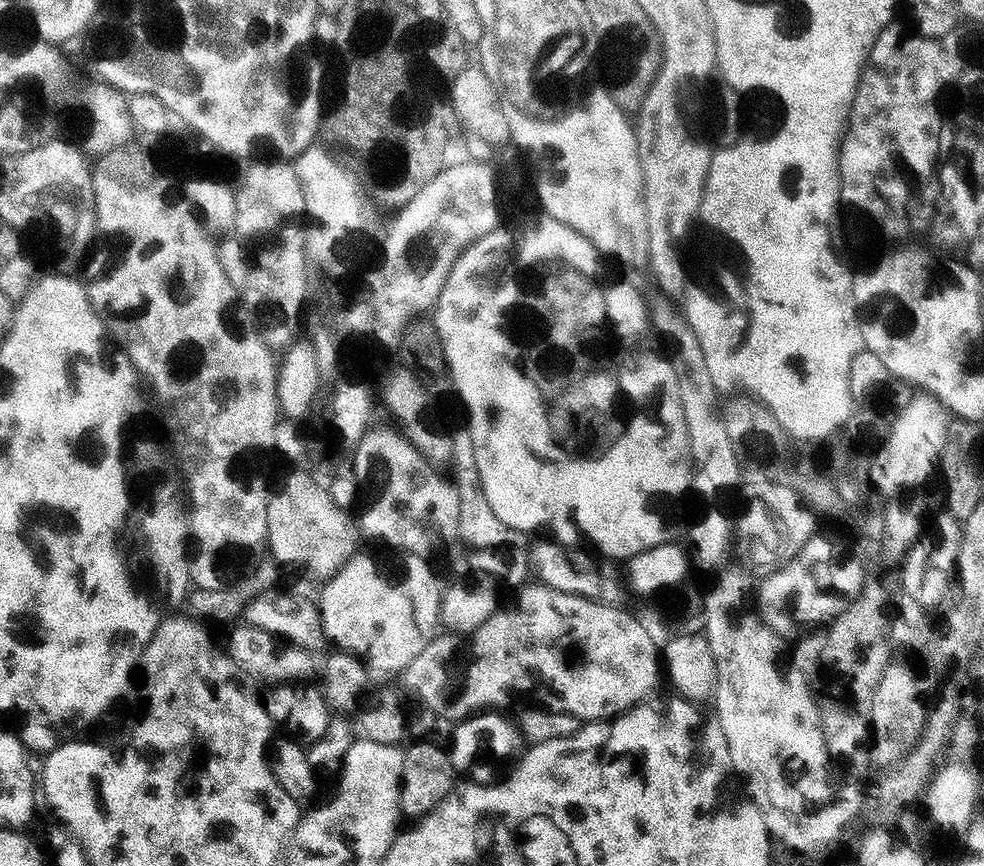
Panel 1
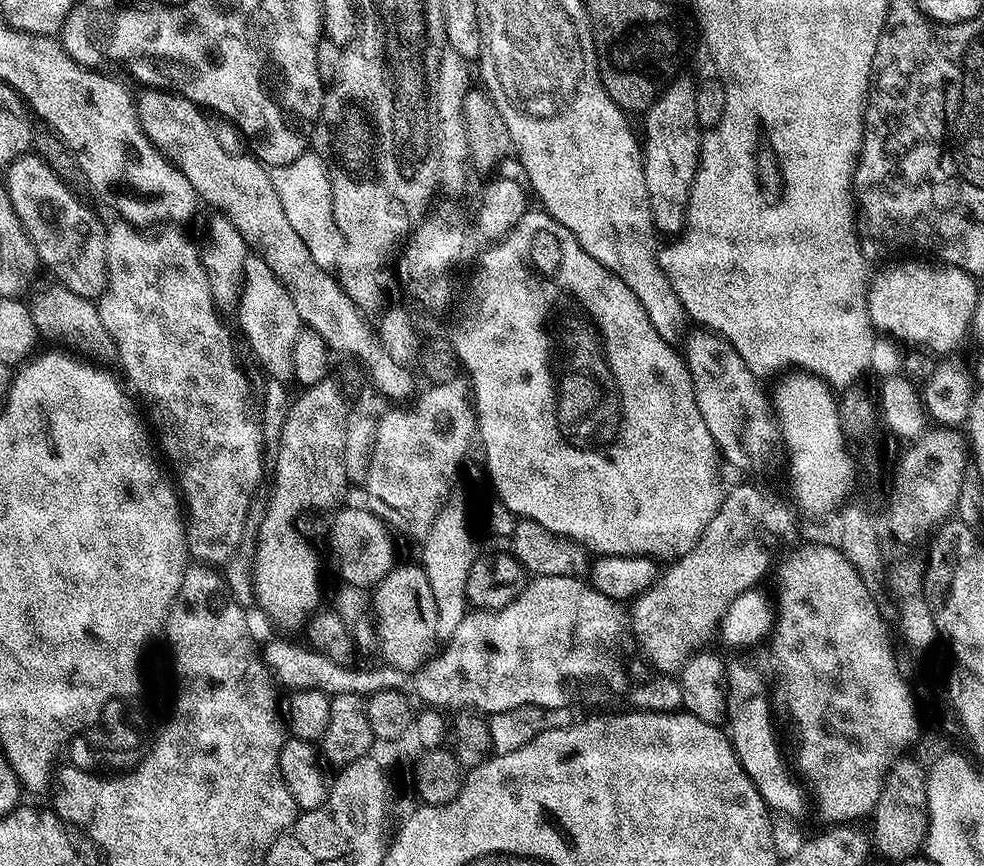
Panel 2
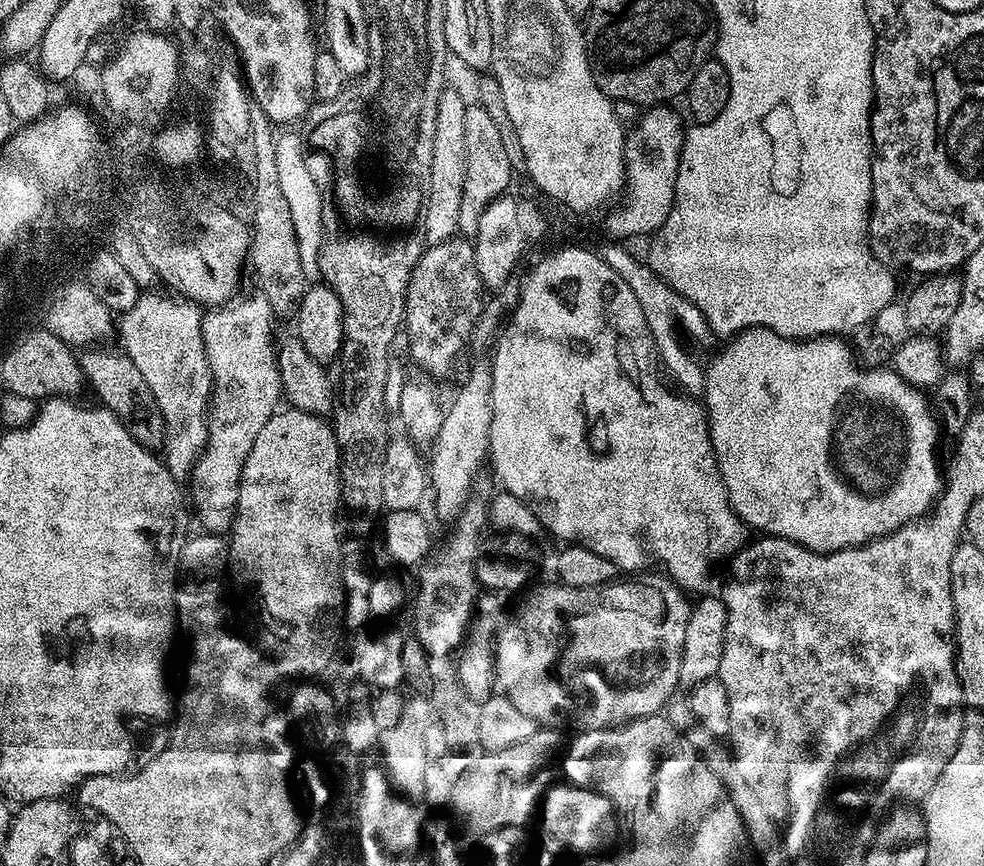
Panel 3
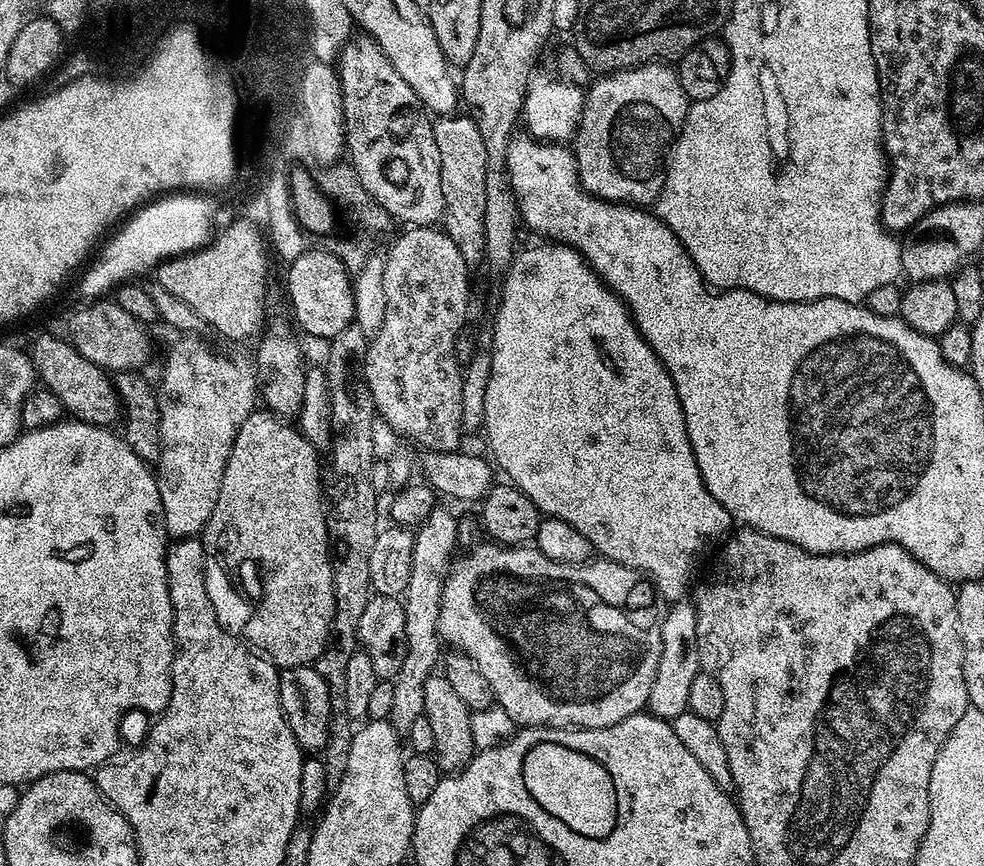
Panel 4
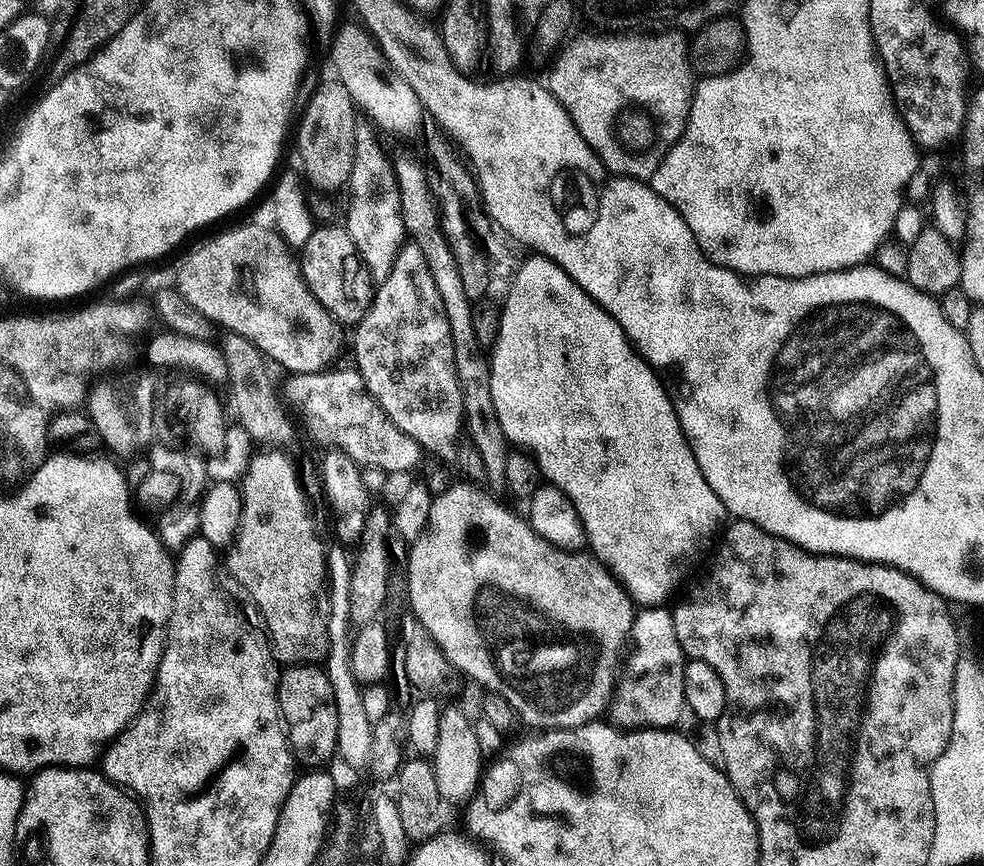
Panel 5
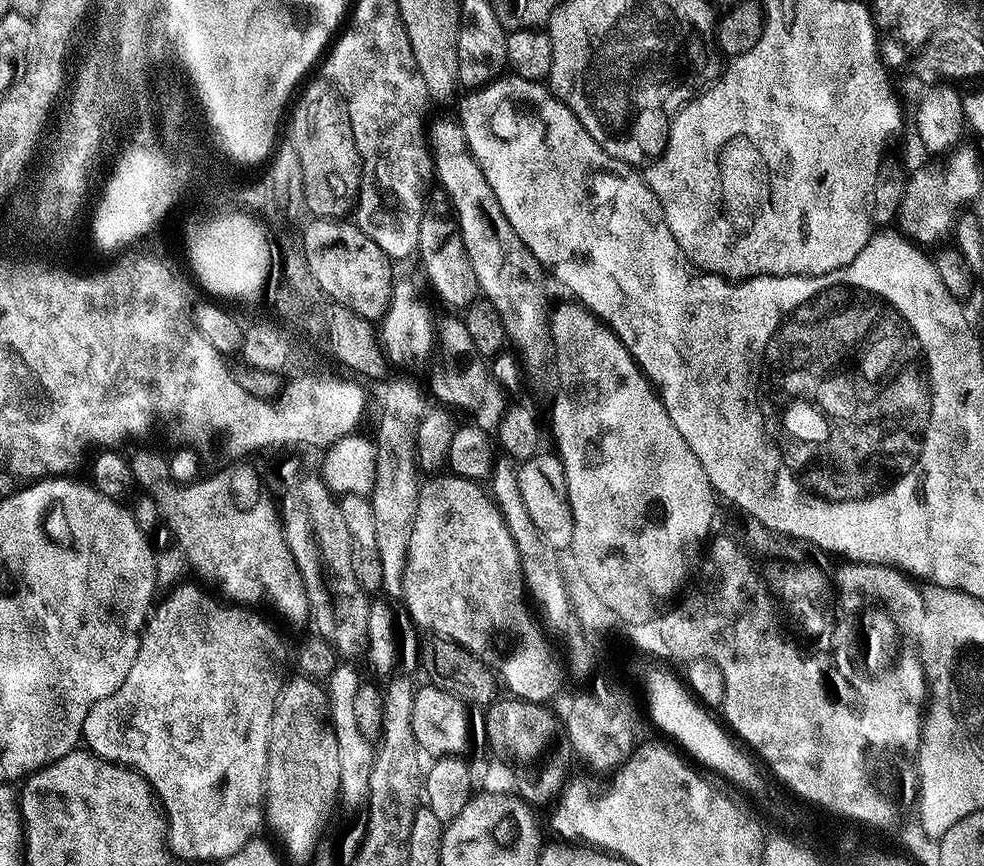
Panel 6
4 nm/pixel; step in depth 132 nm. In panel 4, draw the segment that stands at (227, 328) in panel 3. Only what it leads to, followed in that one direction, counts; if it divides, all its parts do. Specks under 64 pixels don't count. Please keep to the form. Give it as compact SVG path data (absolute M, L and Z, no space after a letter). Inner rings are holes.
M188 334L178 341L164 364L164 373L158 384L160 421L162 422L162 454L158 461L158 479L162 510L169 537L196 538L203 533L210 514L218 502L218 490L222 486L222 474L234 446L234 438L257 407L258 385L255 363L251 359L235 360L215 352L199 335Z

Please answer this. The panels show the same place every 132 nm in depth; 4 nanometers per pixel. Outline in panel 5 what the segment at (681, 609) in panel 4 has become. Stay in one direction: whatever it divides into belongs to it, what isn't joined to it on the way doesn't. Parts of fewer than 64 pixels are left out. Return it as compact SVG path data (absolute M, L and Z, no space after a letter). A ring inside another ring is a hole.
M648 606L635 613L630 644L636 649L623 661L614 684L606 716L616 728L633 730L642 728L667 728L679 725L680 715L685 715L684 665L686 657L674 634L674 618L664 606Z

